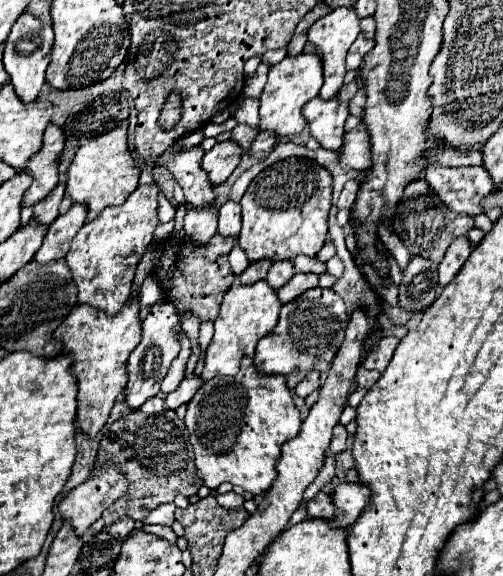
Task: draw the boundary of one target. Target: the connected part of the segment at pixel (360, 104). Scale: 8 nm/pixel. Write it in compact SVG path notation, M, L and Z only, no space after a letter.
M356 78L356 82L358 82L358 86L360 86L360 90L358 90L358 94L350 100L350 114L354 114L354 116L362 116L362 108L364 108L364 90L362 90L362 84L360 84L360 80Z

